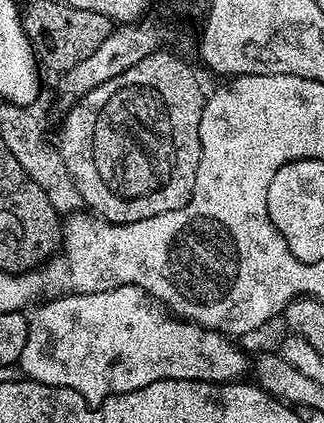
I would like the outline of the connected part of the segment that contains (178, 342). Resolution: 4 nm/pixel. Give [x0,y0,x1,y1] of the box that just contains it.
[19,285,247,405]

